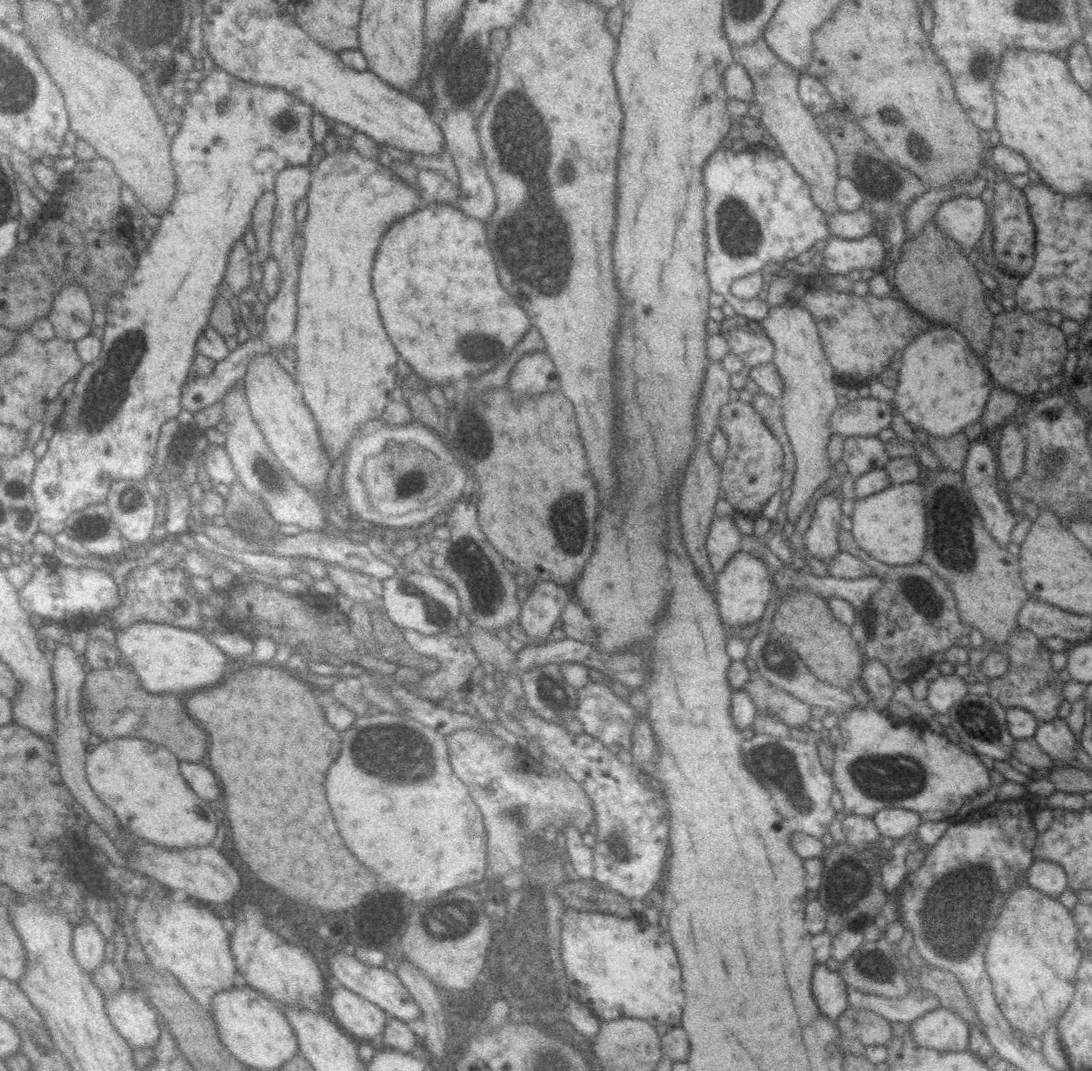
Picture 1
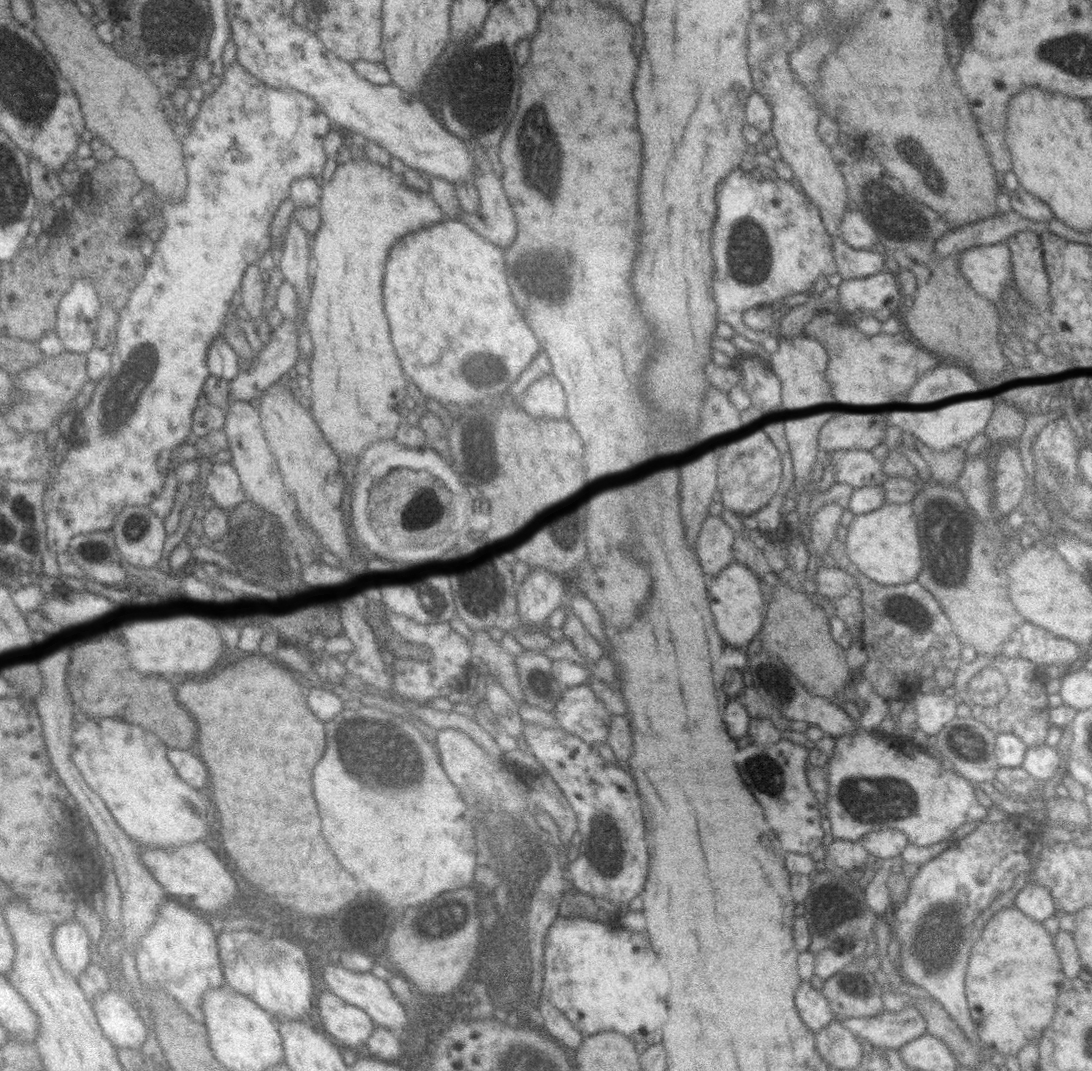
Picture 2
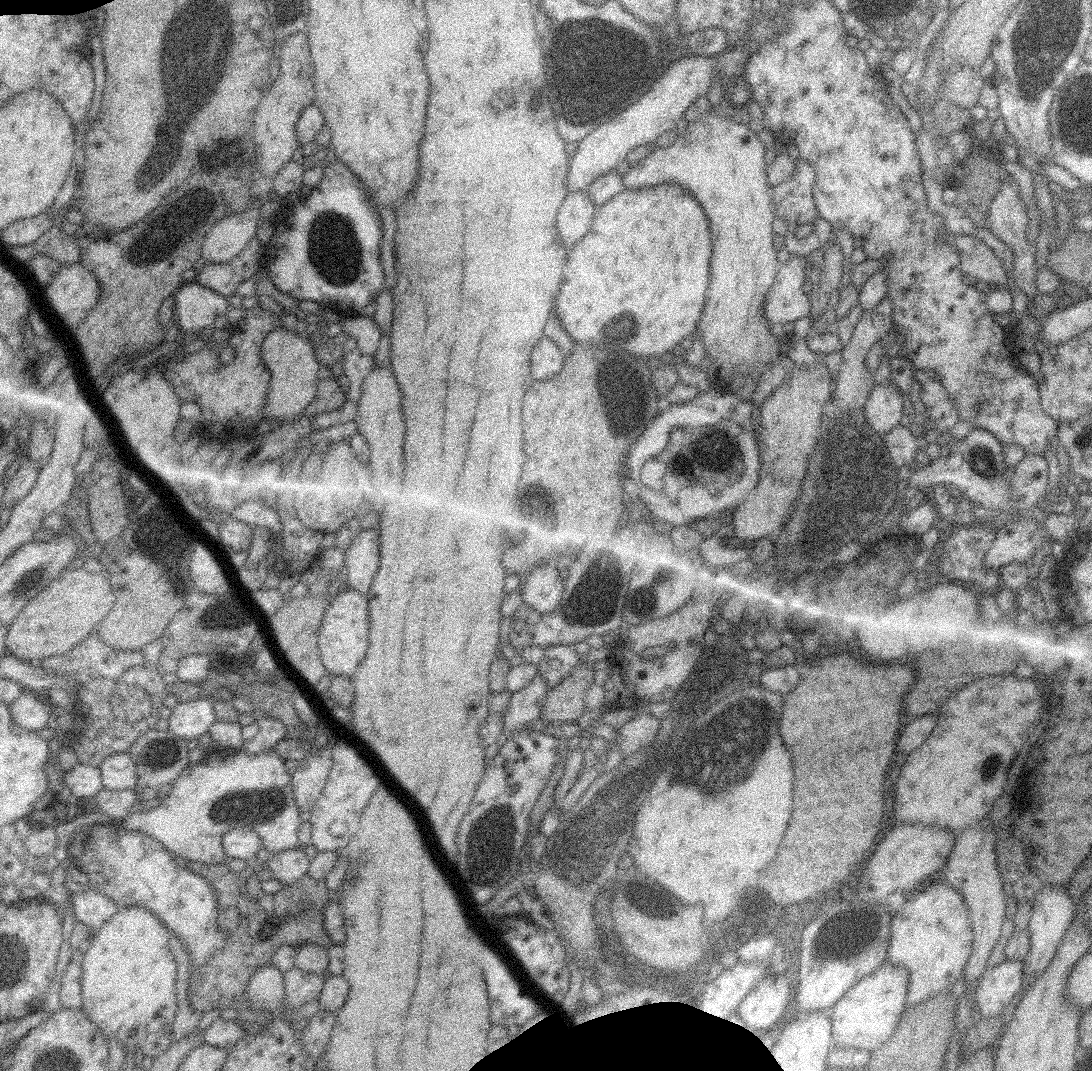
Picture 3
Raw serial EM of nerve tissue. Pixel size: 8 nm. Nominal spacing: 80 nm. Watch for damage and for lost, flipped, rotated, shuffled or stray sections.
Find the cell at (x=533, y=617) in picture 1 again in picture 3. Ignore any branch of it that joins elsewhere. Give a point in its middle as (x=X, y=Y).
(x=543, y=591)

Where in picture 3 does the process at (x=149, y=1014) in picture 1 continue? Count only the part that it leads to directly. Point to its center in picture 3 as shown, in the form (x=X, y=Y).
(x=996, y=989)

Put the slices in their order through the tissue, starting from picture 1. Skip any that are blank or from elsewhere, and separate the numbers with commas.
1, 2, 3

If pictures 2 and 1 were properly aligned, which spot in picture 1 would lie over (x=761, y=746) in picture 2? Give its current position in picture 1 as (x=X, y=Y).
(x=772, y=731)

